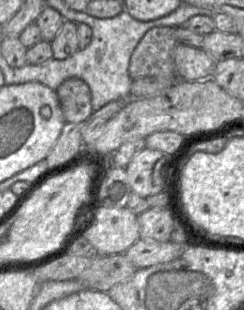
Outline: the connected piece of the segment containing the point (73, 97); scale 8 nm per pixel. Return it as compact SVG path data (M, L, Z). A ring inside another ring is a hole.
M72 77L56 89L65 122L79 124L93 113L91 91L81 79Z

